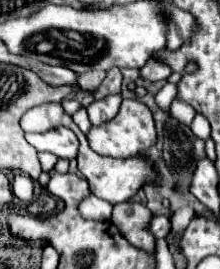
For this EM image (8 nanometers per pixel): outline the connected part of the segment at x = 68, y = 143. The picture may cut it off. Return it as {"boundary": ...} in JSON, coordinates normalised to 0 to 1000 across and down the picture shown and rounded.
{"boundary":[[[255,472],[200,494],[118,494],[118,517],[164,561],[227,561],[282,591],[336,591],[355,561],[355,517],[300,472]]]}

